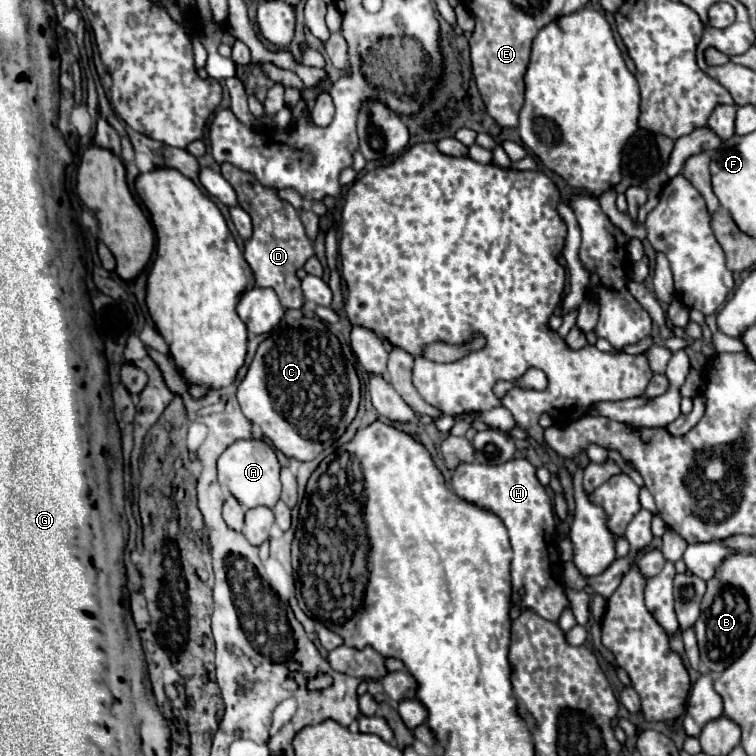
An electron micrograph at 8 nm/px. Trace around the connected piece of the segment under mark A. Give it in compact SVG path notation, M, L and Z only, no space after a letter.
M236 440L218 458L218 480L228 482L228 490L244 508L268 506L272 508L280 498L280 464L276 452L264 440Z

